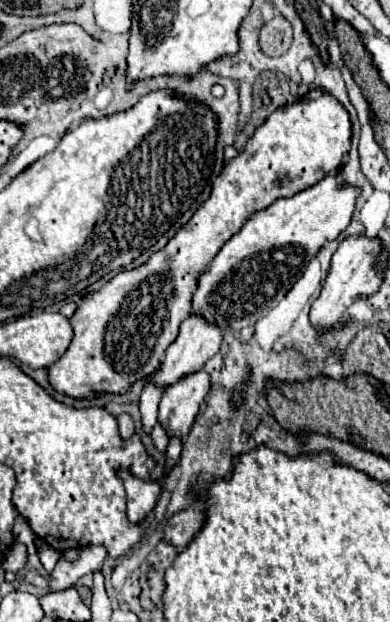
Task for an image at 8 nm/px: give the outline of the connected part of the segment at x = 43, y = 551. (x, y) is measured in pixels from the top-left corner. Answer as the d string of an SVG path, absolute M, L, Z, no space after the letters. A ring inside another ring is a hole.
M35 544L35 546L37 546L37 556L39 556L41 564L43 564L45 570L51 574L53 568L55 568L55 564L57 564L57 560L61 558L61 554L59 554L57 550L53 550L51 546L47 546L47 544L43 544L43 546Z

